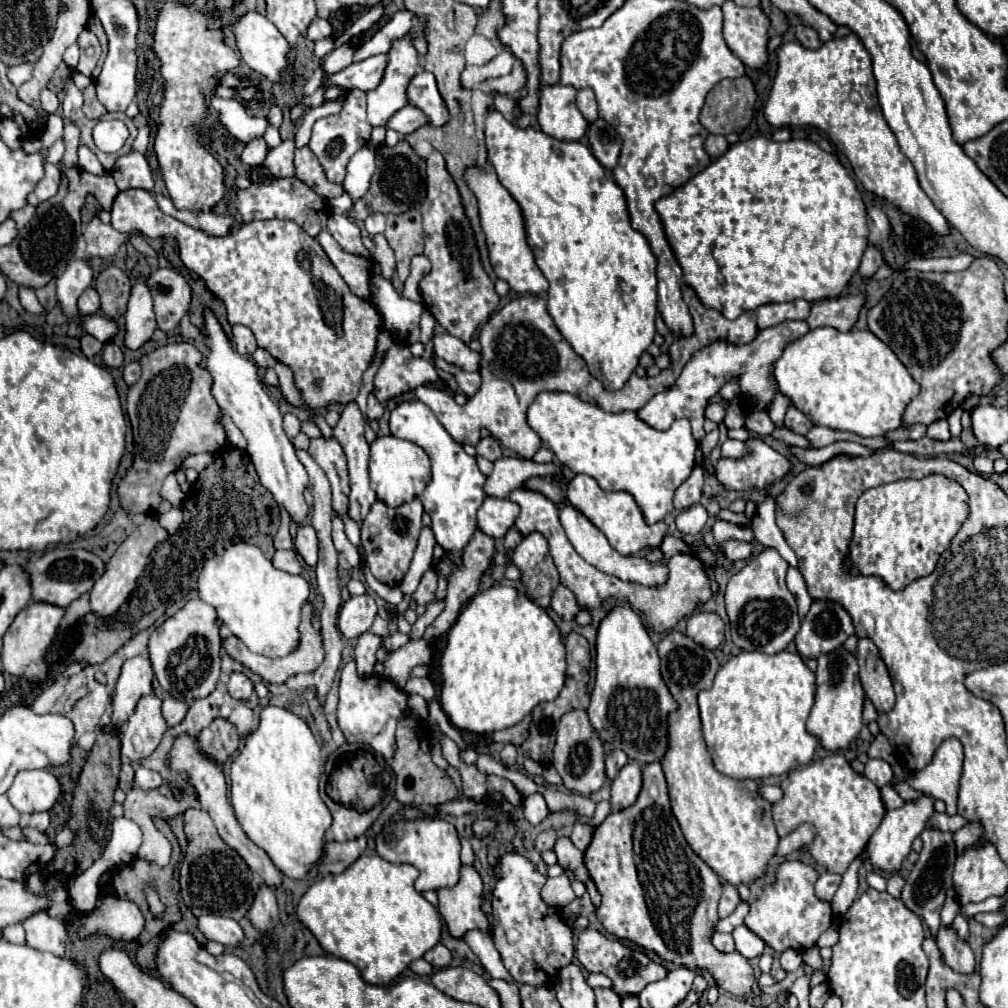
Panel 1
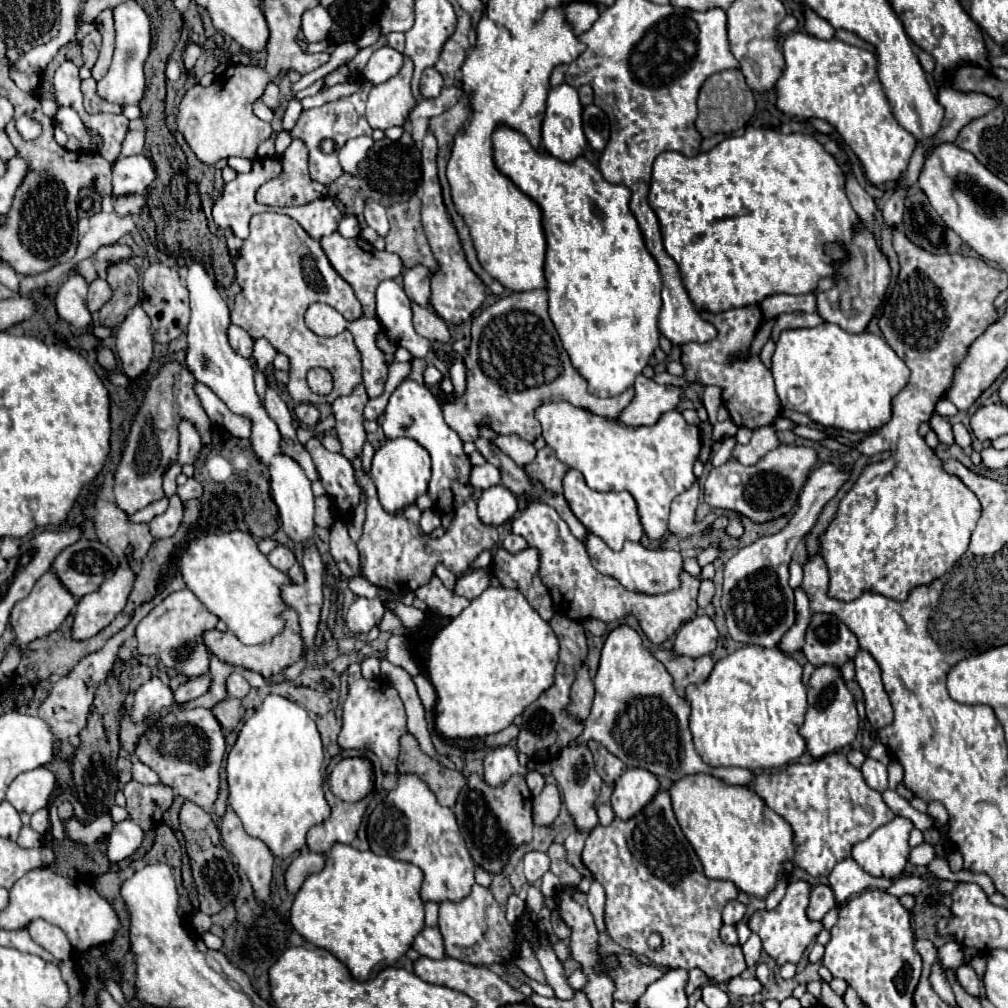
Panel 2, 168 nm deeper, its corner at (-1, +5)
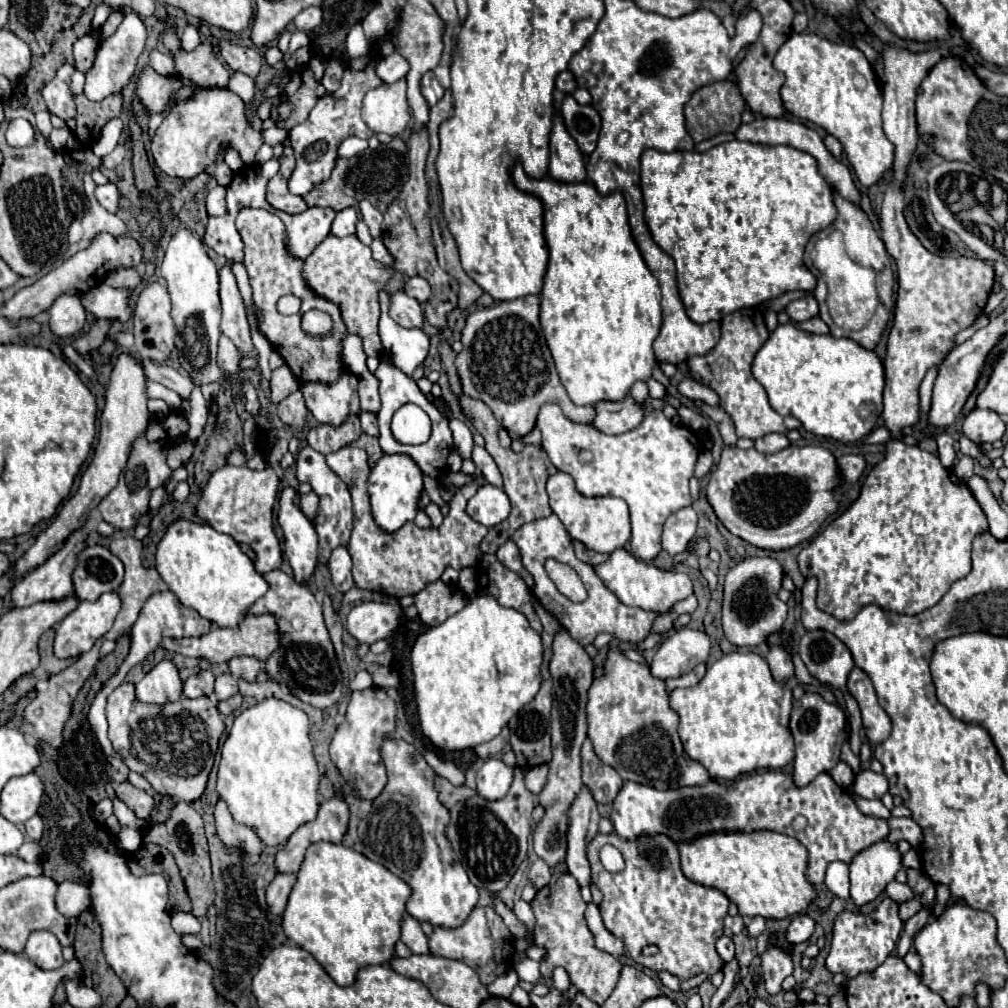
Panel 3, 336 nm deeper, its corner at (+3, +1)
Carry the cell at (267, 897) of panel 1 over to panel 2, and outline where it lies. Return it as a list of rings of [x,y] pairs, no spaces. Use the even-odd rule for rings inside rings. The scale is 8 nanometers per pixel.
[[[227,809],[223,815],[223,825],[221,825],[221,837],[225,841],[225,847],[231,851],[235,857],[237,865],[241,871],[251,881],[253,893],[257,901],[267,901],[271,893],[271,869],[273,869],[273,853],[269,847],[257,839],[245,833],[241,819],[235,815],[233,809]]]

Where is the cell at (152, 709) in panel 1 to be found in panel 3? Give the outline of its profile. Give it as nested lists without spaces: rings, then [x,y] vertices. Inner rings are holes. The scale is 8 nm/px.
[[[165,659],[157,663],[139,683],[137,683],[137,699],[143,703],[169,703],[177,701],[183,695],[183,681],[179,677],[179,669],[173,661]]]

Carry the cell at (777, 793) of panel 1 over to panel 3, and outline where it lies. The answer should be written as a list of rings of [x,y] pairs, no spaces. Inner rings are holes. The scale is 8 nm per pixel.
[[[619,649],[609,651],[605,661],[605,675],[595,679],[589,689],[587,723],[587,735],[595,747],[597,757],[605,765],[611,765],[623,781],[635,781],[653,789],[679,789],[709,781],[709,773],[705,771],[705,767],[689,759],[681,747],[681,739],[677,735],[679,715],[669,707],[669,693],[665,691],[665,681],[653,677],[647,665],[625,659],[625,655]]]

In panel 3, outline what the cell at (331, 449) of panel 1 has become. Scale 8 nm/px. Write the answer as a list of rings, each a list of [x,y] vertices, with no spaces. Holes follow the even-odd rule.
[[[305,447],[299,451],[297,479],[307,481],[311,485],[313,493],[319,497],[319,511],[313,519],[313,527],[319,537],[319,563],[327,563],[331,557],[331,551],[335,547],[349,543],[349,535],[351,535],[351,527],[353,527],[353,509],[351,509],[349,489],[337,475],[333,475],[333,471],[329,471],[329,467],[325,463],[325,455],[321,455],[319,451],[313,451],[311,447]]]

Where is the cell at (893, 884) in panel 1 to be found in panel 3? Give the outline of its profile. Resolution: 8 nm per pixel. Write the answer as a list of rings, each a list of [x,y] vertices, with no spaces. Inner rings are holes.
[[[915,899],[907,901],[899,905],[899,917],[903,922],[906,922],[909,918],[919,912],[922,908],[922,904]]]

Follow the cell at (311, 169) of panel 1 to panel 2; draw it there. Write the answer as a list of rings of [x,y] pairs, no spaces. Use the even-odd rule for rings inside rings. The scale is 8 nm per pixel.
[[[293,139],[281,155],[281,163],[283,173],[257,189],[257,203],[289,207],[329,195],[329,187],[309,177],[309,151],[303,141]]]

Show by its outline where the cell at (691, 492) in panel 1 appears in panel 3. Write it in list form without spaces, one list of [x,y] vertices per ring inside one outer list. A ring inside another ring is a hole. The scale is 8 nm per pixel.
[[[685,507],[673,515],[663,525],[663,549],[675,557],[677,553],[683,553],[693,539],[697,529],[697,513],[693,507]]]

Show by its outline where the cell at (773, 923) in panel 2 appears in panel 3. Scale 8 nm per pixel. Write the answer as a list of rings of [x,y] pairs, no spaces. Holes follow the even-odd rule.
[[[767,947],[767,951],[761,955],[761,969],[767,993],[777,995],[781,991],[783,979],[793,973],[791,955],[785,953],[781,947]]]

